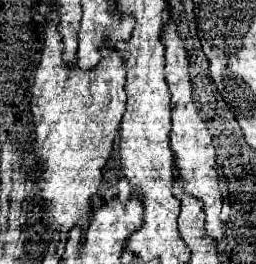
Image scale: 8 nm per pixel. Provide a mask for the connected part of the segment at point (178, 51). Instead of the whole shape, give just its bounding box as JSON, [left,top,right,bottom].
[161,19,225,247]

